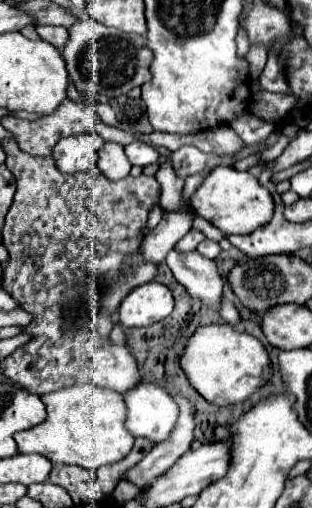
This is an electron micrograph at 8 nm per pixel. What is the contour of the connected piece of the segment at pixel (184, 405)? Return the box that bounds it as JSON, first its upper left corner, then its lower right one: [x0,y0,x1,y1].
[126,391,194,487]

